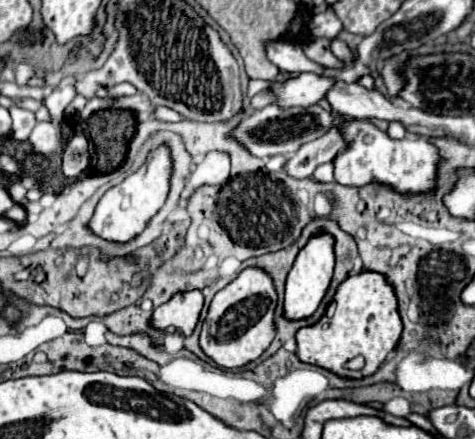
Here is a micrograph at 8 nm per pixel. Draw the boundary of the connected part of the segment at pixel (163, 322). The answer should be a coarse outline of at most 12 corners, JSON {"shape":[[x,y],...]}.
{"shape":[[201,290],[157,306],[151,328],[191,336],[203,308]]}

